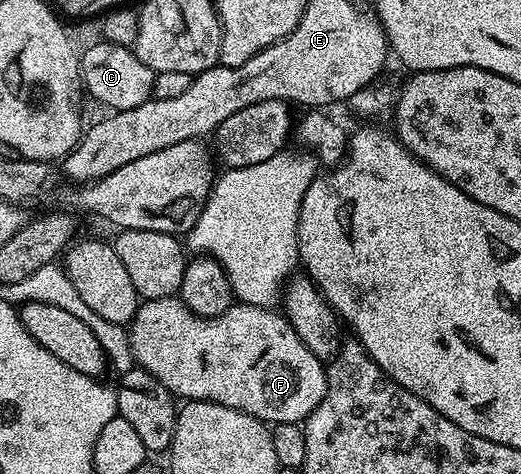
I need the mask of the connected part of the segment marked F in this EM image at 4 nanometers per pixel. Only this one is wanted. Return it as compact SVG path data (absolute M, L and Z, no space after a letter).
M164 297L158 301L145 301L138 304L137 313L133 316L132 322L128 326L129 346L133 352L134 362L151 375L155 375L155 379L159 379L159 383L163 383L163 387L167 387L167 391L172 393L174 398L191 401L218 401L225 407L235 407L239 411L251 414L252 417L257 417L260 421L266 423L279 425L283 423L301 423L322 402L323 395L326 394L326 366L324 362L309 351L285 315L275 312L277 311L266 306L234 303L227 311L223 311L223 315L207 318L192 313L177 297Z

